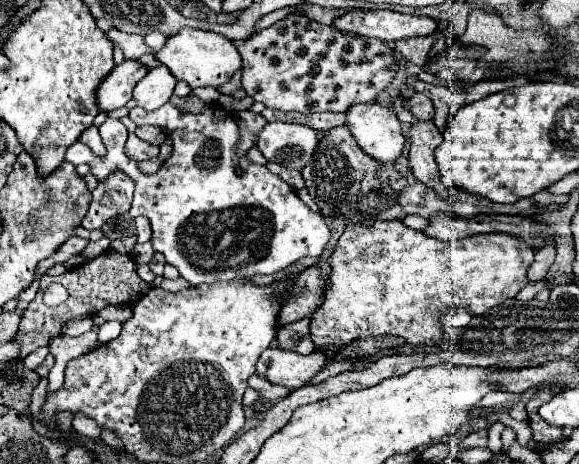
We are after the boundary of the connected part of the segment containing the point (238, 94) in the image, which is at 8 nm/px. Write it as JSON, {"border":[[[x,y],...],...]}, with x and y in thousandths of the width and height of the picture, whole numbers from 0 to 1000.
{"border":[[[415,153],[404,157],[404,166],[401,166],[394,179],[387,179],[387,183],[380,188],[380,200],[404,205],[408,213],[421,213],[421,209],[425,209],[425,200],[418,196],[418,179],[415,179]]]}

